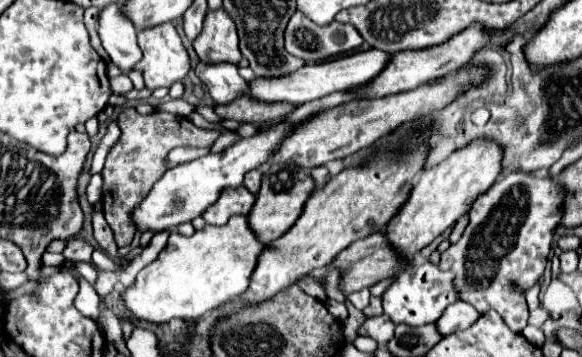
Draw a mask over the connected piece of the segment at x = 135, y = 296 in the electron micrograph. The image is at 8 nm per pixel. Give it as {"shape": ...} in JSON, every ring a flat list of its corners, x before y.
{"shape":[[233,216,219,228,205,226,189,238,171,232,165,250,145,266,135,284,125,290,125,304,137,318,157,324,169,322,171,318,199,320,249,288,257,260,267,248,269,244,259,240,249,228,247,216]]}

